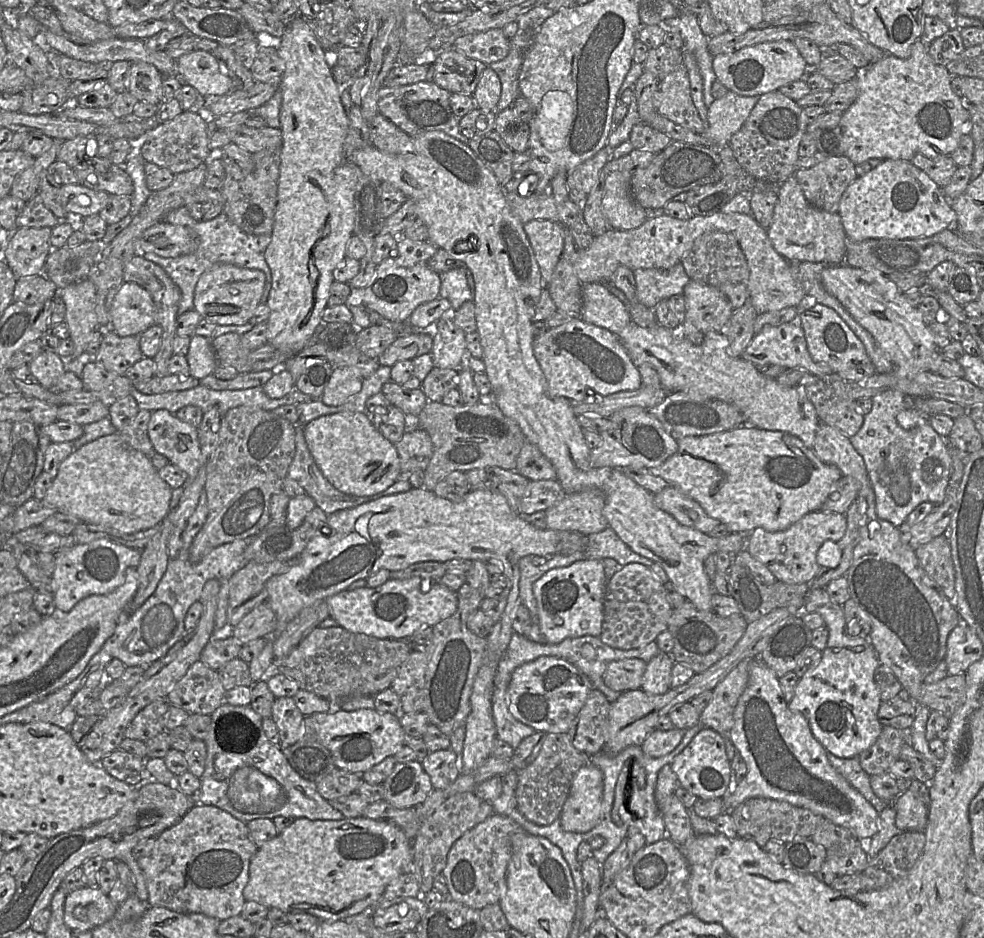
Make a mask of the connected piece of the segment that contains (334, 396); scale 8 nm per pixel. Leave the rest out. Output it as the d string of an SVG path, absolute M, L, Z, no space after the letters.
M333 367L332 375L321 397L322 402L329 406L347 403L360 392L363 380L364 378L355 367Z

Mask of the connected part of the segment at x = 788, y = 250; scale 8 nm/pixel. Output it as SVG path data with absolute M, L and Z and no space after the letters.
M794 175L779 186L777 196L771 225L766 229L774 249L790 263L844 264L847 235L840 215L812 206Z

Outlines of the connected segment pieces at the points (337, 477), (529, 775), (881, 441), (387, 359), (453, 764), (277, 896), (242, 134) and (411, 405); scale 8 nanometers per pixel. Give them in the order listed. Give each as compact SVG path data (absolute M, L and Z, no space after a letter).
M343 411L321 416L303 426L309 451L322 474L341 492L371 496L401 476L397 450L373 425L368 412Z
M567 733L546 734L536 759L518 771L515 796L519 812L537 825L553 823L560 818L575 774L589 762L590 756L573 746Z
M888 389L876 394L872 399L872 410L864 416L864 422L860 430L852 437L850 437L852 446L862 456L869 480L871 482L874 494L875 494L875 505L876 513L882 520L888 521L896 527L900 527L907 519L908 515L922 502L932 502L935 505L943 503L946 497L946 490L949 485L949 481L952 475L952 458L949 452L947 439L941 437L929 424L929 419L922 419L922 423L916 426L914 429L905 430L903 429L896 420L897 414L907 408L914 407L913 398L908 398L902 392L896 389Z
M413 331L400 335L379 357L380 365L392 367L402 360L413 360L431 353L433 337L428 331Z
M450 748L430 753L422 761L422 767L429 775L434 790L445 789L460 775L457 754Z
M364 816L344 818L341 820L309 820L307 818L297 818L293 819L292 824L285 828L283 832L277 834L273 839L259 847L250 862L249 880L243 890L243 896L245 901L258 902L267 906L269 909L278 908L288 913L310 913L319 918L320 921L343 920L365 910L372 910L390 882L403 873L412 872L412 860L412 842L408 839L404 830L394 824L372 820Z
M242 125L237 129L232 143L250 153L259 152L267 147L282 147L282 131L280 128L269 126L255 129Z
M392 380L383 385L382 393L406 416L418 416L429 401L421 387L407 389Z

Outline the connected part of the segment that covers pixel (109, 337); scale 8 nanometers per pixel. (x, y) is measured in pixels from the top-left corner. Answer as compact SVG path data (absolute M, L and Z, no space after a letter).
M112 330L103 334L95 360L107 371L125 375L131 366L144 357L139 336L121 337Z

